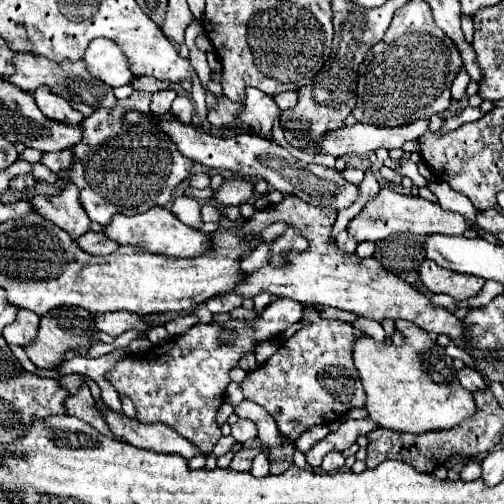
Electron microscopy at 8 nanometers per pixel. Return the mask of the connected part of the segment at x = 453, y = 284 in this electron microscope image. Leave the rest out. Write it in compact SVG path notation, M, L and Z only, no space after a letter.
M425 259L423 265L421 265L421 281L429 291L451 295L457 301L463 301L463 299L479 295L479 291L485 285L483 279L477 279L477 277L471 277L471 275L453 273L449 269L439 267L437 263L433 263L429 259Z

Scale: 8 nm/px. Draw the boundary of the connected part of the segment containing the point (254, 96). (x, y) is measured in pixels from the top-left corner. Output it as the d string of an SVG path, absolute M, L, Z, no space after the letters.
M255 87L245 89L245 107L237 111L237 119L251 127L259 135L271 135L271 125L275 117L279 115L277 105L273 103L273 97L265 95L263 91L257 91Z

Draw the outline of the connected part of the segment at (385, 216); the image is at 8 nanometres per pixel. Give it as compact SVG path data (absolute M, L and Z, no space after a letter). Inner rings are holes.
M381 187L379 193L365 205L365 209L349 223L349 233L361 241L381 241L393 233L415 233L415 235L461 235L469 229L469 223L463 215L443 209L441 205L429 203L421 197L405 197L395 193L389 187Z

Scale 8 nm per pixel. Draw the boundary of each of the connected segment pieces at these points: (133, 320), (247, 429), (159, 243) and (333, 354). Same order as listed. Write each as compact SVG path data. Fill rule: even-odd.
M113 311L113 313L99 313L93 315L95 319L95 327L111 337L119 337L125 331L137 329L139 333L145 333L147 325L145 319L141 315L133 315L129 311Z
M239 419L235 425L231 425L231 437L237 443L247 443L257 437L257 427L253 427L253 423L249 423L245 419Z
M153 207L145 213L125 217L125 215L115 215L113 221L103 229L103 233L111 239L115 239L119 245L135 245L145 251L169 255L169 257L193 257L199 253L205 253L209 249L209 235L199 233L187 225L183 225L171 211L163 207Z
M305 307L305 317L309 325L287 339L257 371L247 373L241 383L245 399L267 409L281 435L291 441L313 425L329 425L349 409L365 405L365 391L351 357L353 339L365 333L343 321L321 319L313 307Z

